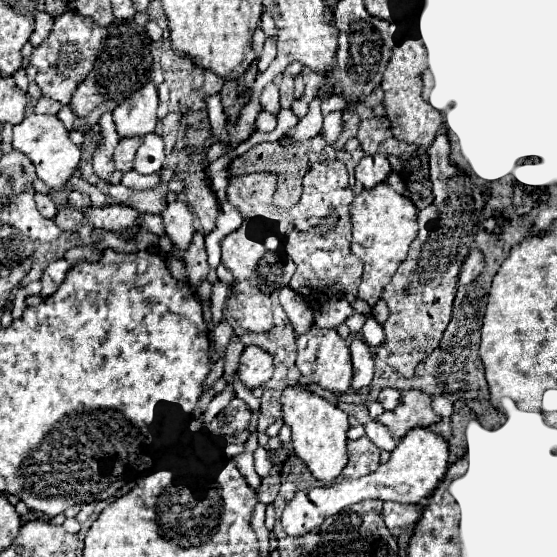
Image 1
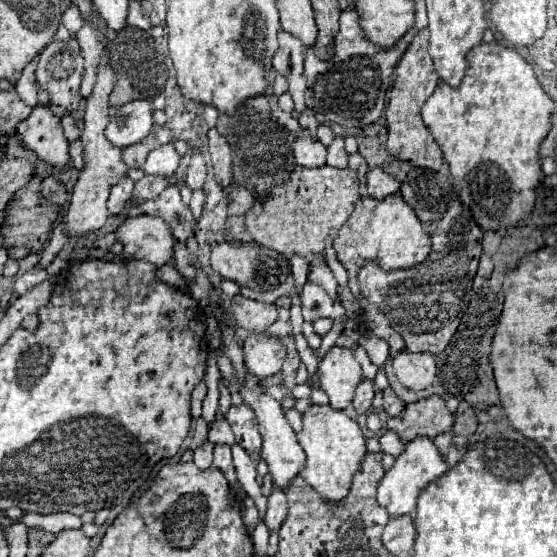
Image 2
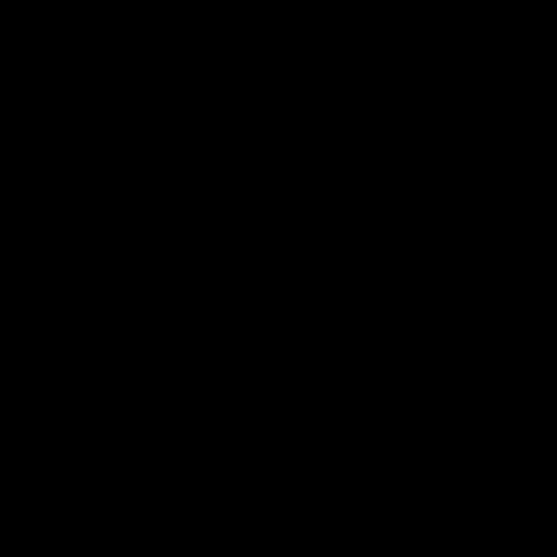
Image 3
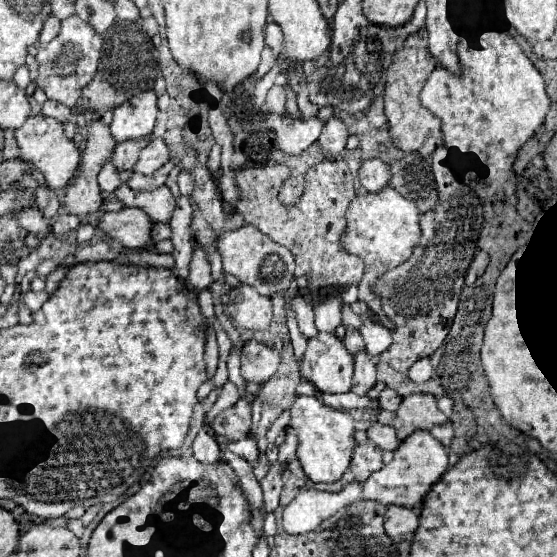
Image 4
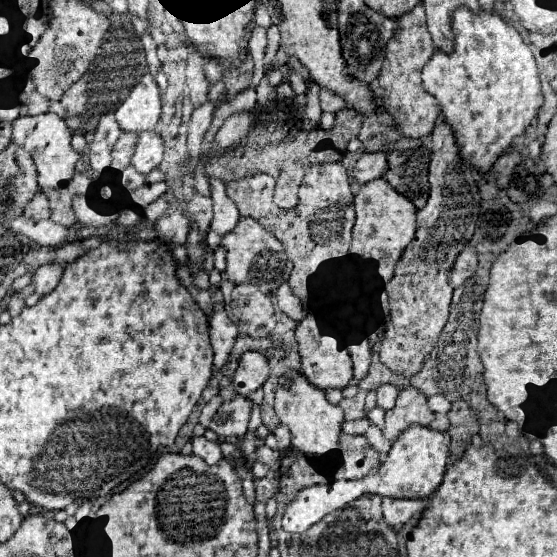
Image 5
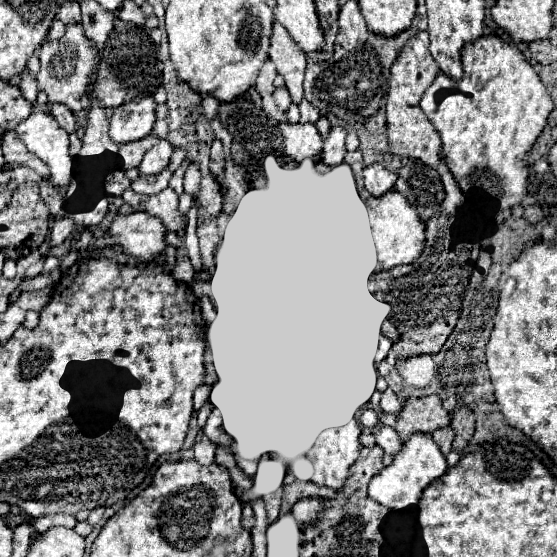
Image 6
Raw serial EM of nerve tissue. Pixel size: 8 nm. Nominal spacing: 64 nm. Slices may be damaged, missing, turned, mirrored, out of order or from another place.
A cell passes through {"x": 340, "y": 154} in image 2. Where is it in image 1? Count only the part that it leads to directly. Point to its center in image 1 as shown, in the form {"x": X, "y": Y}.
{"x": 332, "y": 126}

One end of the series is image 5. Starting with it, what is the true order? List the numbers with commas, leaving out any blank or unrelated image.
5, 1, 4, 6, 2

